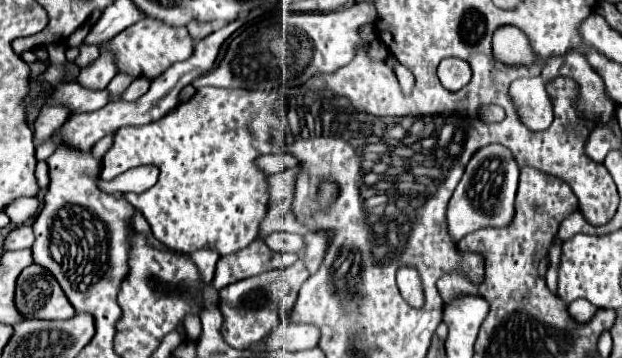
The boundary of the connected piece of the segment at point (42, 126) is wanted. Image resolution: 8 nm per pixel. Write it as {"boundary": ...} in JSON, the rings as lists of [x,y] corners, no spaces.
{"boundary":[[[44,106],[40,110],[40,116],[34,123],[34,138],[36,142],[43,142],[52,136],[52,132],[62,126],[62,122],[68,118],[70,114],[62,108],[62,106]]]}

